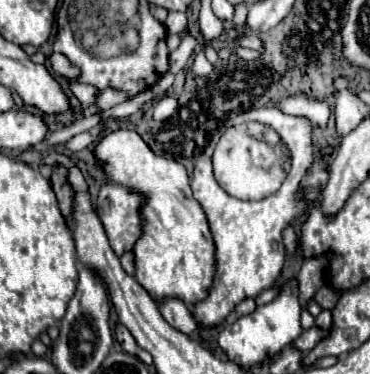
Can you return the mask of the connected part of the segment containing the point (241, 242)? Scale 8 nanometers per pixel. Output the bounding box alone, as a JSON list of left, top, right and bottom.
[191,107,315,327]

